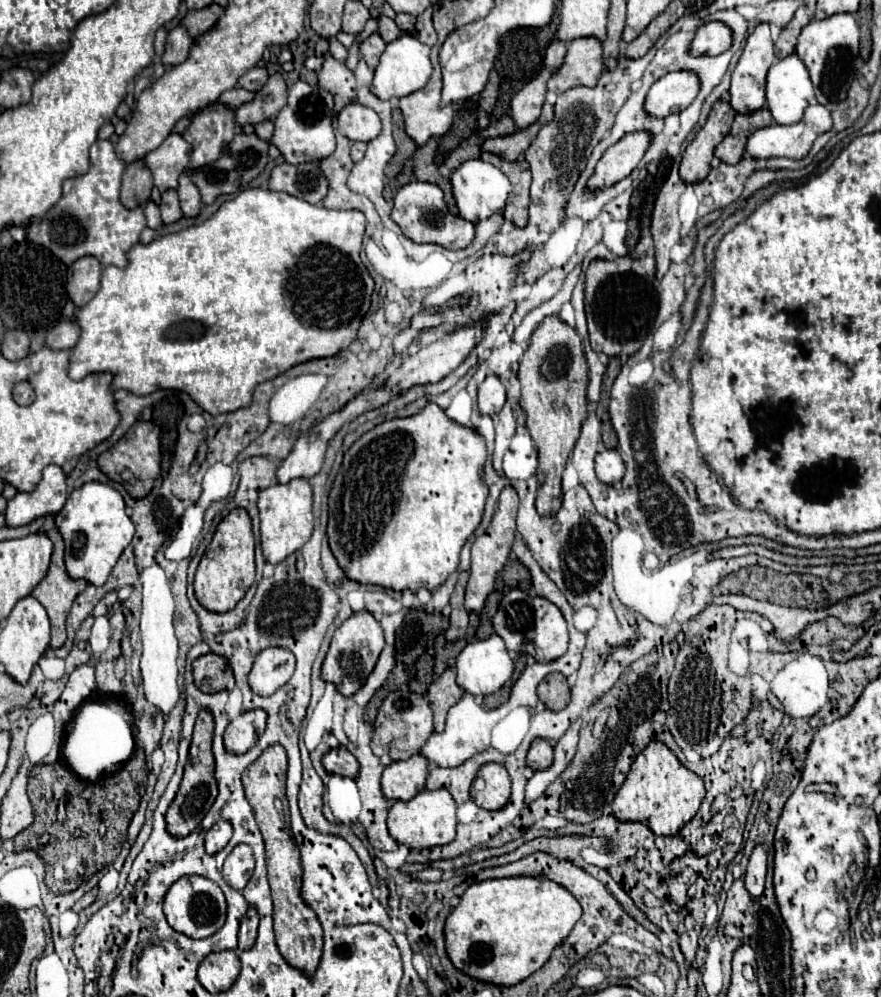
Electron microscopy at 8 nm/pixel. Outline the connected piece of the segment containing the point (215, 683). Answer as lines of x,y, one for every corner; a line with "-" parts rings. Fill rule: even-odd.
204,654
192,664
194,684
202,692
220,692
234,688
234,676
228,662
218,654

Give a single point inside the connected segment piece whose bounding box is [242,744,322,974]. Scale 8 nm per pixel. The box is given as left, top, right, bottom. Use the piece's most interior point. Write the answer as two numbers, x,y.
298,933

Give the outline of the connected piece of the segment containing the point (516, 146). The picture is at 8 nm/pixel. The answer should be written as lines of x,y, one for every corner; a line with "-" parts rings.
546,102
544,108
542,108
540,118
538,118
532,126
528,126
528,128
524,128
524,130
518,130
518,132
514,132
514,134
488,138
488,140
484,140
482,150
492,152
492,154
496,154
496,156
500,156
500,158
504,158
504,160
508,160
508,162
516,160
516,158
518,158
520,154
524,154
526,148
532,144
532,138
536,138
538,130
552,120
552,114
554,114
554,112
552,112
552,106

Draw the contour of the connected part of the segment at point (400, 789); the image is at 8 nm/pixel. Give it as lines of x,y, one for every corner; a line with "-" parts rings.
414,754
408,760
396,760
384,768
382,790
386,798
412,798
418,794
428,778
428,760
422,754

